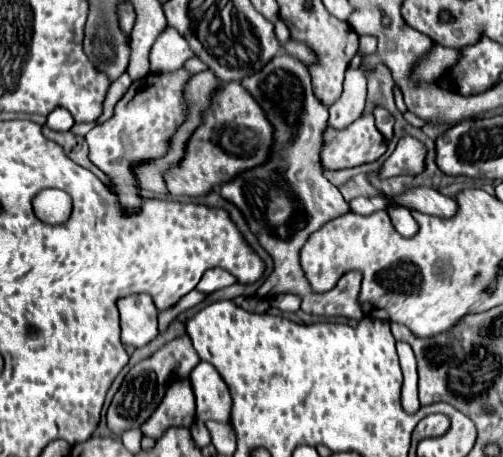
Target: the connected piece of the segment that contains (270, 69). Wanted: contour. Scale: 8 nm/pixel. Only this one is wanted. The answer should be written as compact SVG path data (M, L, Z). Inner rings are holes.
M277 54L259 72L243 78L241 84L255 96L255 100L259 100L275 126L275 148L271 160L263 164L263 168L245 172L221 188L221 196L241 210L249 230L257 236L261 248L273 258L273 272L261 284L257 296L275 298L279 294L297 294L301 298L301 310L307 314L361 320L363 312L357 296L363 276L357 270L347 272L331 292L315 294L299 268L299 250L311 232L317 232L329 220L349 212L349 204L341 196L339 188L323 176L319 166L319 148L323 144L321 136L327 126L329 106L315 96L309 68L289 54Z

